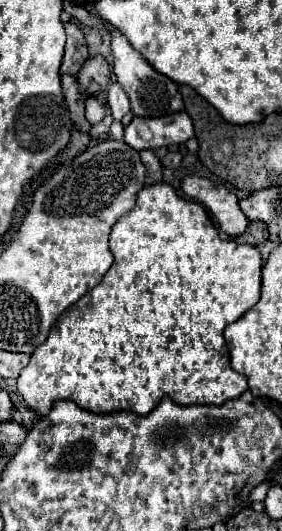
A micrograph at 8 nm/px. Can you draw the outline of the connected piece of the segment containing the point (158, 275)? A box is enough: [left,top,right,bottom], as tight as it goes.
[18,185,262,415]

